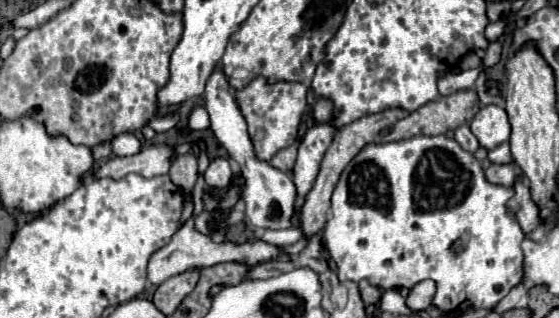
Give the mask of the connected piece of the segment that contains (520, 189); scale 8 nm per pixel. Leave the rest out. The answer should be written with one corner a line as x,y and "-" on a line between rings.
521,177
515,181
513,189
515,189
515,195
513,195
513,199
509,201
509,207
513,209
513,213
515,213
515,217
517,217
517,223
521,225
523,233
529,235
529,233
541,223
541,219
539,219
539,209
537,209
537,205
531,201
529,187
521,181

